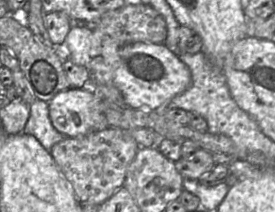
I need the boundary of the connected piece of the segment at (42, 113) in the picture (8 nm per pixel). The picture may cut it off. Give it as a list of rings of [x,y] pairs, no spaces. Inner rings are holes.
[[[36,99],[30,107],[29,119],[23,132],[34,136],[50,153],[55,144],[66,138],[52,125],[48,102],[39,99]]]

